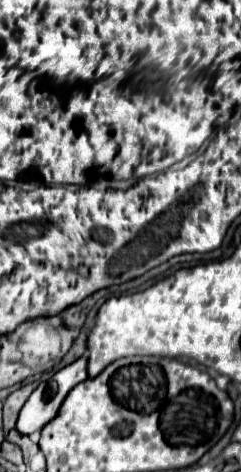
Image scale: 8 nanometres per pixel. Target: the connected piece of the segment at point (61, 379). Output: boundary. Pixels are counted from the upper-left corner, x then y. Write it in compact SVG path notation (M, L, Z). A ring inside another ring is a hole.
M81 356L73 364L61 368L47 384L41 382L25 402L23 410L19 412L17 430L21 434L33 434L37 428L51 422L57 416L57 410L63 404L65 396L85 378L87 378L87 356Z

